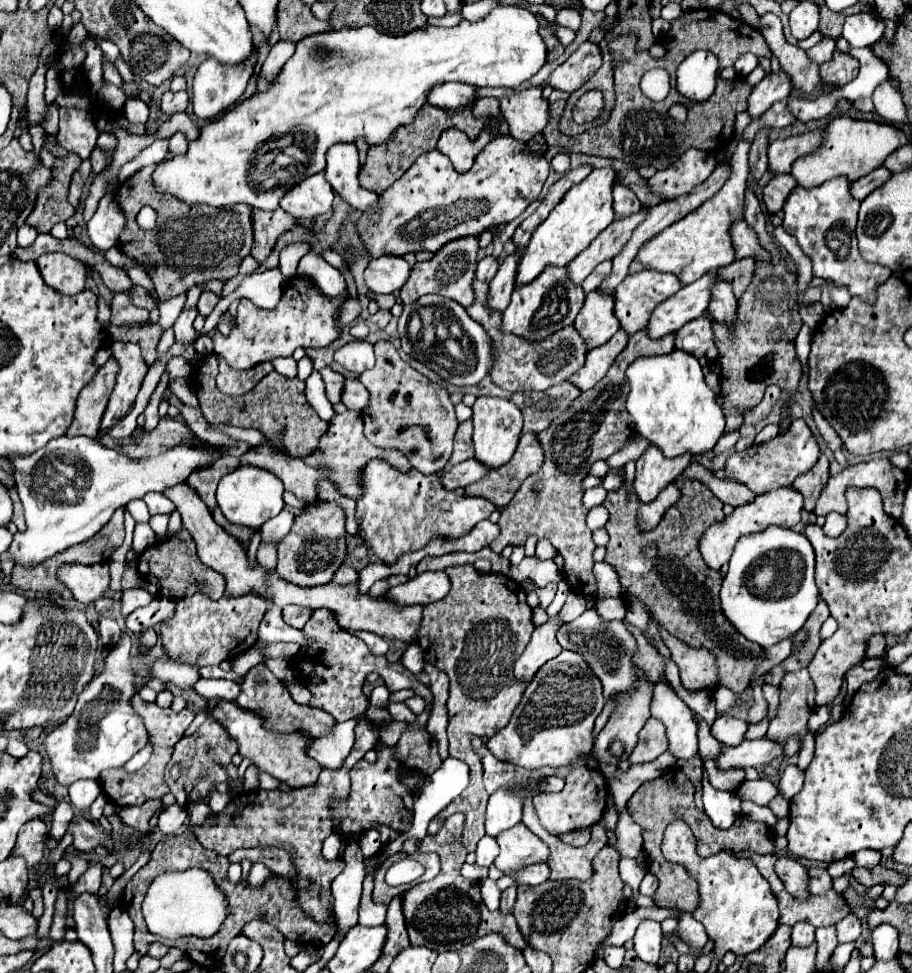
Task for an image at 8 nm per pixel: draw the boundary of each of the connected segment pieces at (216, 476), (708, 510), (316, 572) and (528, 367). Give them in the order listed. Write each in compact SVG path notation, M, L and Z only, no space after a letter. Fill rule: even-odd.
M229 468L225 470L207 470L207 472L199 472L191 476L189 486L199 494L199 498L207 504L207 508L213 512L215 510L215 488L217 482L221 480L221 476L225 476L225 472L229 472Z
M679 476L677 486L681 488L681 498L665 512L663 520L659 522L659 526L651 532L641 532L637 530L637 496L633 494L631 502L625 500L627 490L625 486L617 492L609 492L603 506L609 510L609 522L605 524L605 530L609 534L609 542L607 542L607 556L605 562L611 564L619 576L621 582L621 598L623 600L631 600L633 596L645 604L647 612L651 612L651 618L655 618L669 634L673 634L675 638L687 642L689 646L695 648L709 648L719 664L719 682L725 688L731 688L733 692L743 692L749 686L751 674L755 670L757 664L763 662L763 648L759 644L749 642L747 638L743 638L723 616L721 612L721 604L719 604L719 590L721 590L721 574L719 570L707 570L701 554L699 554L699 538L705 532L705 528L709 528L711 524L719 522L725 518L723 514L723 504L719 502L719 498L715 498L715 494L711 494L711 490L707 490L705 484L701 484L699 480L693 478L685 478ZM649 546L657 548L657 560L651 562L651 558L645 556L645 550Z
M315 502L305 508L303 514L295 516L291 532L277 544L279 560L277 560L277 574L281 578L287 578L289 582L297 586L319 586L333 580L335 570L345 562L347 558L347 530L345 530L345 510L337 502Z
M475 280L473 282L473 292L475 292L475 302L471 308L467 308L469 316L485 326L491 346L493 346L493 356L495 356L495 368L491 368L491 380L495 386L509 390L509 392L531 392L531 390L547 390L563 380L567 380L571 374L575 374L583 364L585 364L585 342L579 336L579 332L573 326L567 326L553 336L549 336L543 342L527 342L519 336L507 336L501 332L501 314L493 312L487 308L487 290L489 286L485 282Z

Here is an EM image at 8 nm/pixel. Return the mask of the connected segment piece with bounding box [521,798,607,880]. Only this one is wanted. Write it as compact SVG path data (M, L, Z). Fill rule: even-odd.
M527 798L523 804L521 822L529 830L533 830L535 836L539 836L549 848L549 858L547 858L547 866L551 866L549 880L569 880L569 878L587 880L587 878L591 878L591 874L593 874L591 860L607 844L607 836L605 836L605 830L601 826L591 828L591 840L583 848L569 846L569 844L561 842L561 838L549 834L541 826L541 822L537 820L537 814L533 810L533 804Z

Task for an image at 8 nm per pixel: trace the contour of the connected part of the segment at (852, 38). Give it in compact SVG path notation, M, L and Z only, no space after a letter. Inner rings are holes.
M861 12L845 18L843 38L855 48L875 44L883 36L883 32L885 32L885 22L877 14Z

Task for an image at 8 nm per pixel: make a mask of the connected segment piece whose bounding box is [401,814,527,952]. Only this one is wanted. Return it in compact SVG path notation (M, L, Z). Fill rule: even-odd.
M453 814L445 820L443 830L437 836L427 836L421 842L405 840L401 846L401 852L413 854L413 852L437 852L441 858L441 872L429 880L421 882L409 892L401 896L403 900L403 916L407 922L407 934L411 946L427 946L435 952L447 952L447 950L459 950L467 942L473 942L475 938L481 938L483 934L503 934L511 946L517 946L517 950L523 950L527 946L525 938L521 936L521 930L513 918L513 914L503 916L499 910L489 912L487 906L481 902L479 884L465 880L459 870L465 864L467 850L461 846L461 832L463 832L463 814Z

